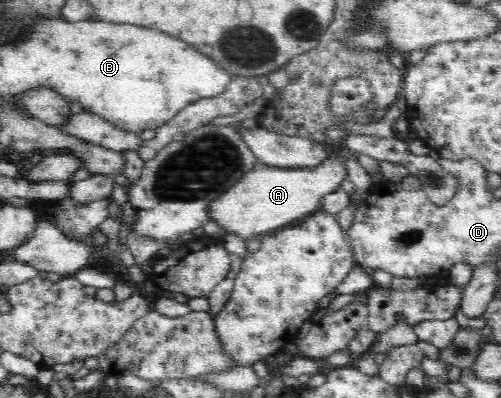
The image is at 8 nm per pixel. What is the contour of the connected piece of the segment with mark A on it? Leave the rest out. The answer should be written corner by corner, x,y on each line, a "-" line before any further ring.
336,153
315,169
279,169
258,165
247,171
239,181
208,201
206,217
227,235
251,239
273,233
286,225
300,221
314,211
321,210
321,198
347,179
346,159

